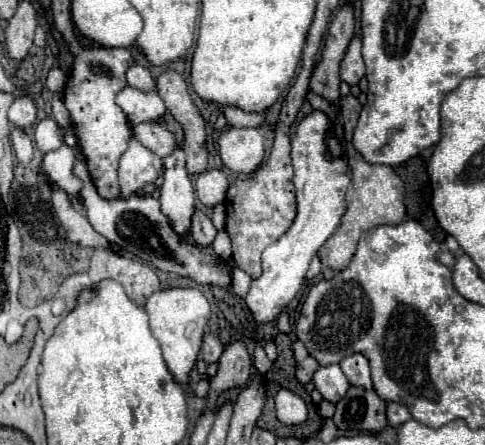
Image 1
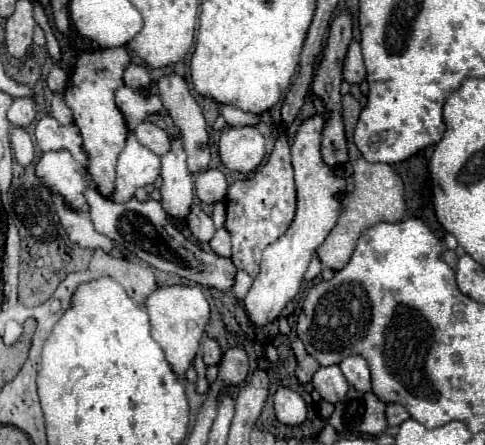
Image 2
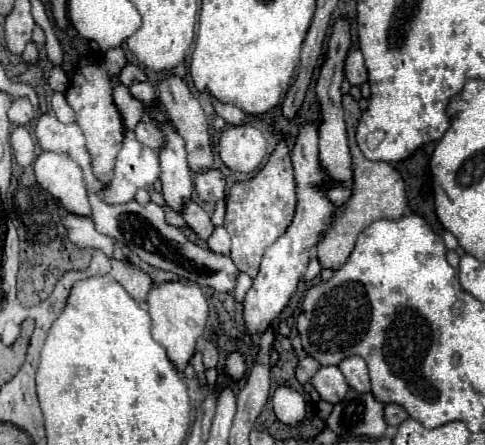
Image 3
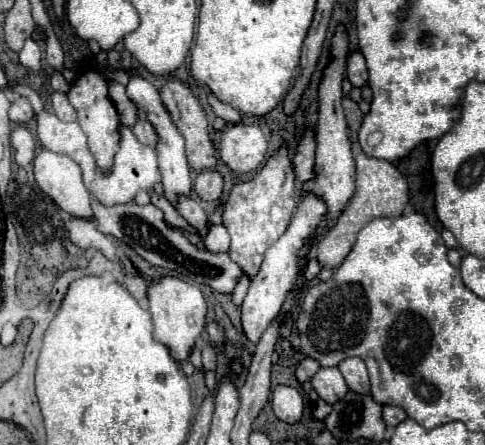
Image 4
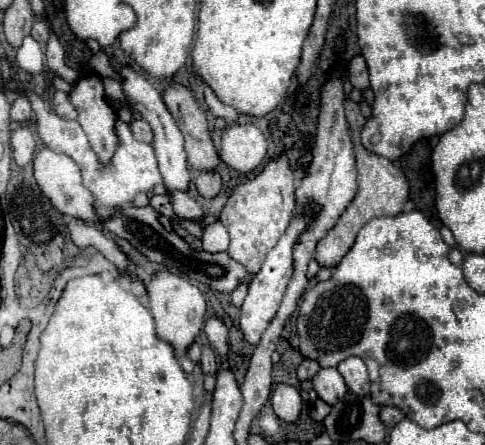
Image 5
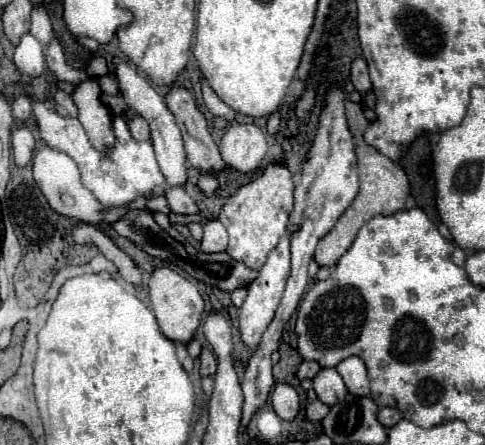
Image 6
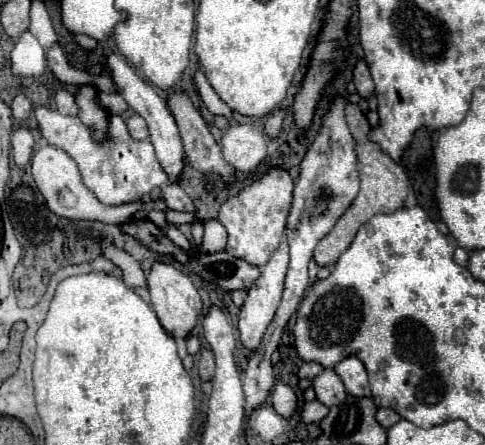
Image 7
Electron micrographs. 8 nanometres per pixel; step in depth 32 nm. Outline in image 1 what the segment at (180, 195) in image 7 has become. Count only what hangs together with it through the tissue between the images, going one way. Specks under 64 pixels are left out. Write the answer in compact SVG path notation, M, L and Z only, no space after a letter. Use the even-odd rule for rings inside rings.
M196 210L192 216L192 238L200 246L210 246L216 238L216 228L212 226L210 218L200 210Z

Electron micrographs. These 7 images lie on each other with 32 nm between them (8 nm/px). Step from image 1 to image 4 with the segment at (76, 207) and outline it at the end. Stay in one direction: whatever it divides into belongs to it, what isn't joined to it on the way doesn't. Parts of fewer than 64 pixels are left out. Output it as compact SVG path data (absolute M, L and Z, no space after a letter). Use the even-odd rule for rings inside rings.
M68 218L64 222L66 230L72 232L68 234L70 240L80 246L80 248L96 248L100 250L108 260L120 262L116 256L116 248L114 248L114 238L106 236L102 232L98 232L96 224L92 220L84 220L84 218Z

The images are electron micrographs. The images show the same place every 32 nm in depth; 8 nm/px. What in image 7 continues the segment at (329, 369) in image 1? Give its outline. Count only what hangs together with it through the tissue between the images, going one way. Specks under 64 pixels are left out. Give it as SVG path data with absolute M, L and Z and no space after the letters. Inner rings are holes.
M324 368L312 382L314 382L316 398L322 404L334 406L334 404L342 404L346 400L344 384L342 384L340 376L336 376L336 372L332 368Z

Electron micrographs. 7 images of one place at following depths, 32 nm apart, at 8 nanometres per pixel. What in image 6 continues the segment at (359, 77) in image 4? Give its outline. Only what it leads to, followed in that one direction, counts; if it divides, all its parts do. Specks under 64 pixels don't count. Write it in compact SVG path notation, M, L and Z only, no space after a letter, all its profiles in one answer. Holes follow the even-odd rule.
M356 58L352 62L352 68L350 68L350 80L352 84L356 86L356 90L360 94L366 94L372 84L370 84L370 78L368 78L368 66L366 66L366 60L364 58Z

